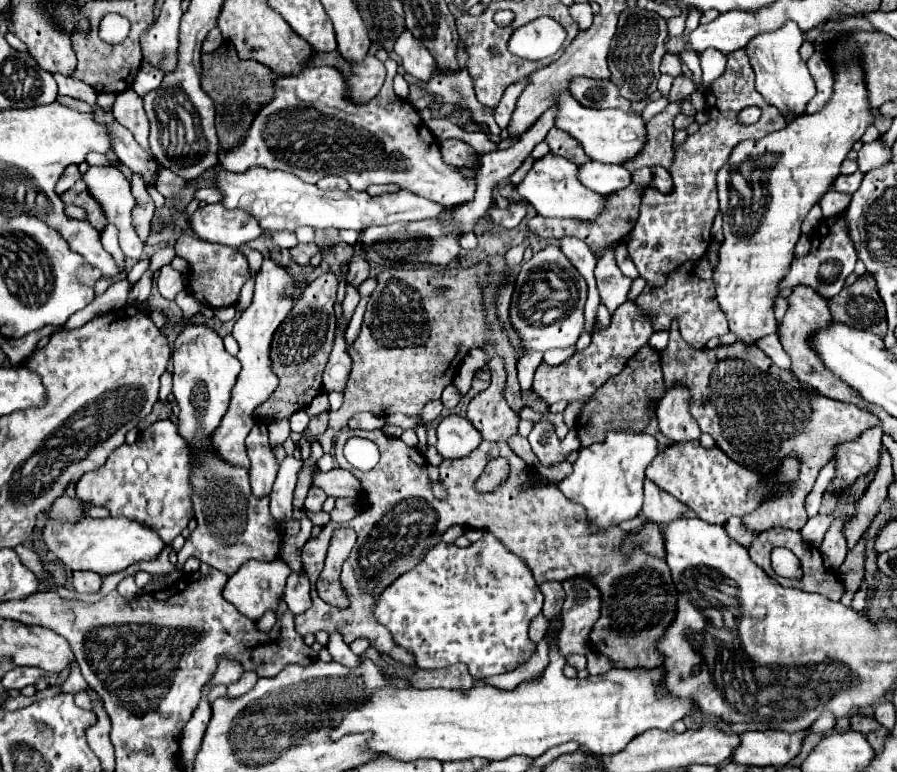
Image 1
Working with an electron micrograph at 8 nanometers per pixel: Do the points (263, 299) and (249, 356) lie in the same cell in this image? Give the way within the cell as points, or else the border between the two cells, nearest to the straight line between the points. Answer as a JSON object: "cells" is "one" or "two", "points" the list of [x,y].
{"cells":"one","points":[[257,328]]}

